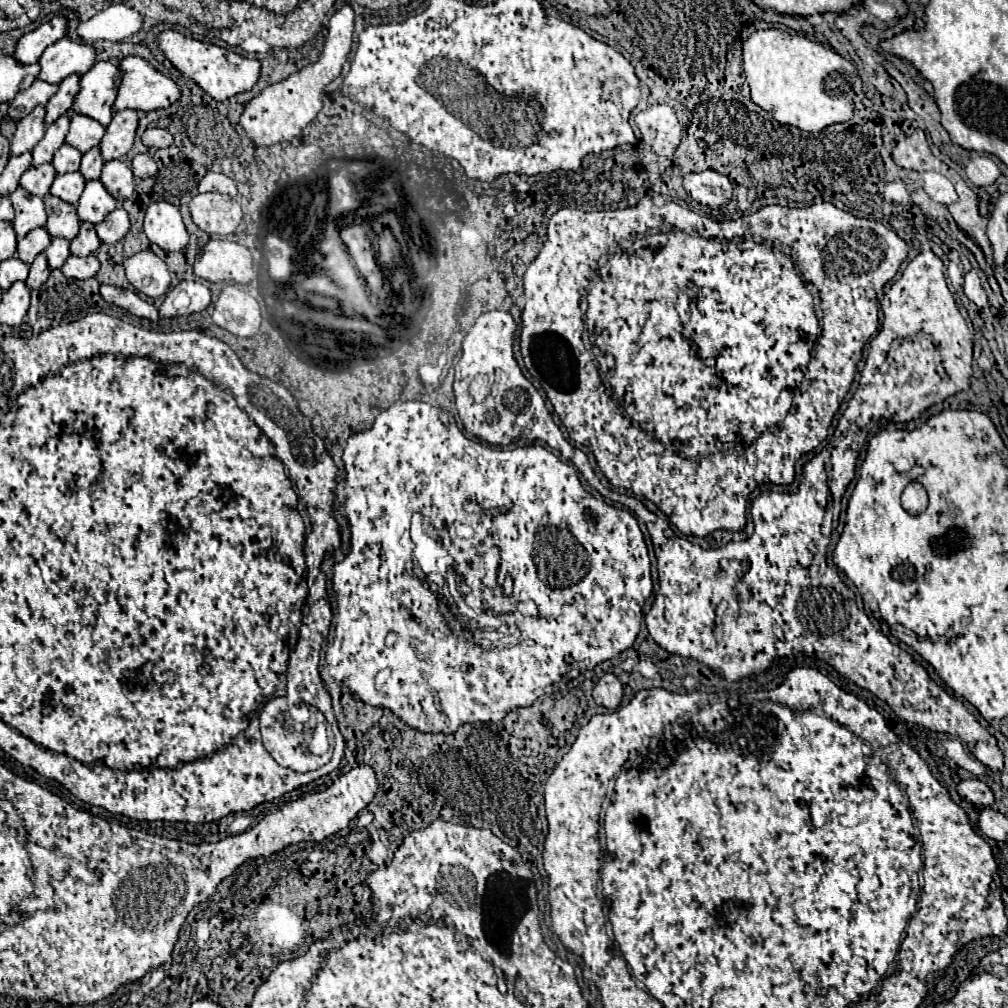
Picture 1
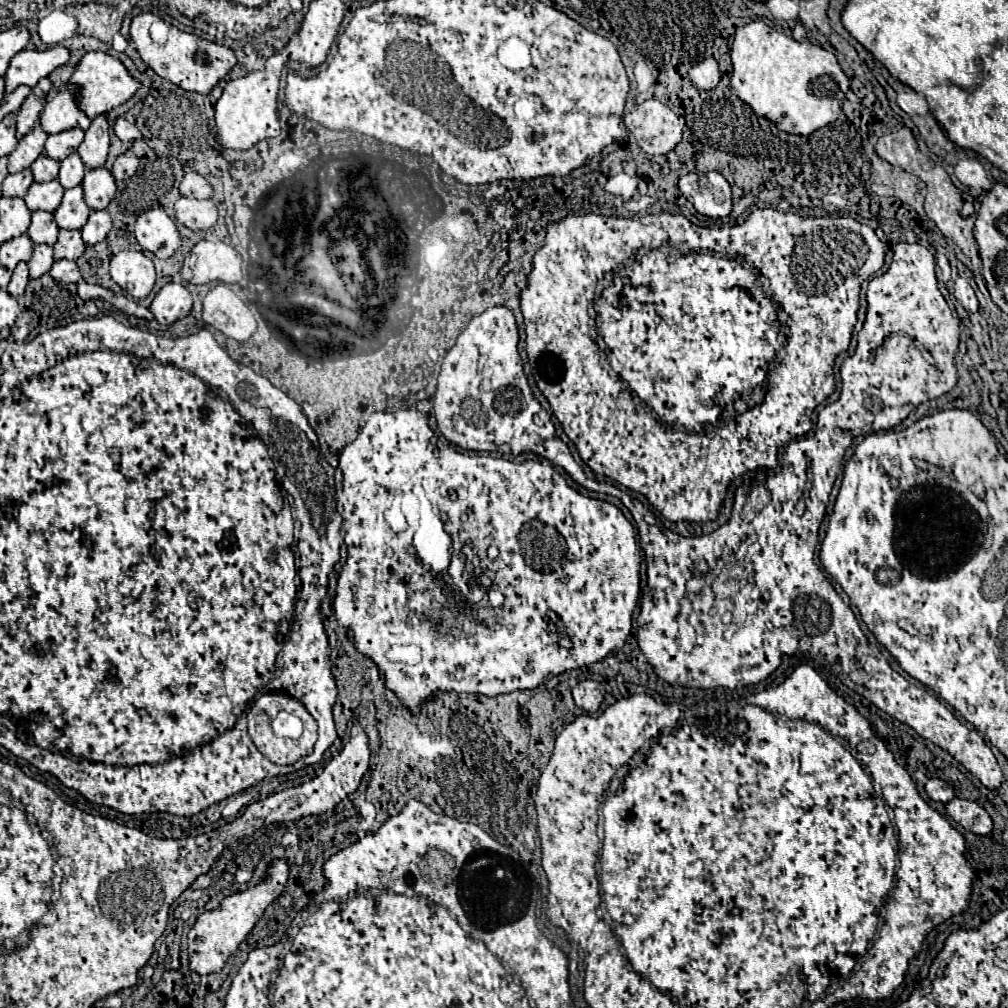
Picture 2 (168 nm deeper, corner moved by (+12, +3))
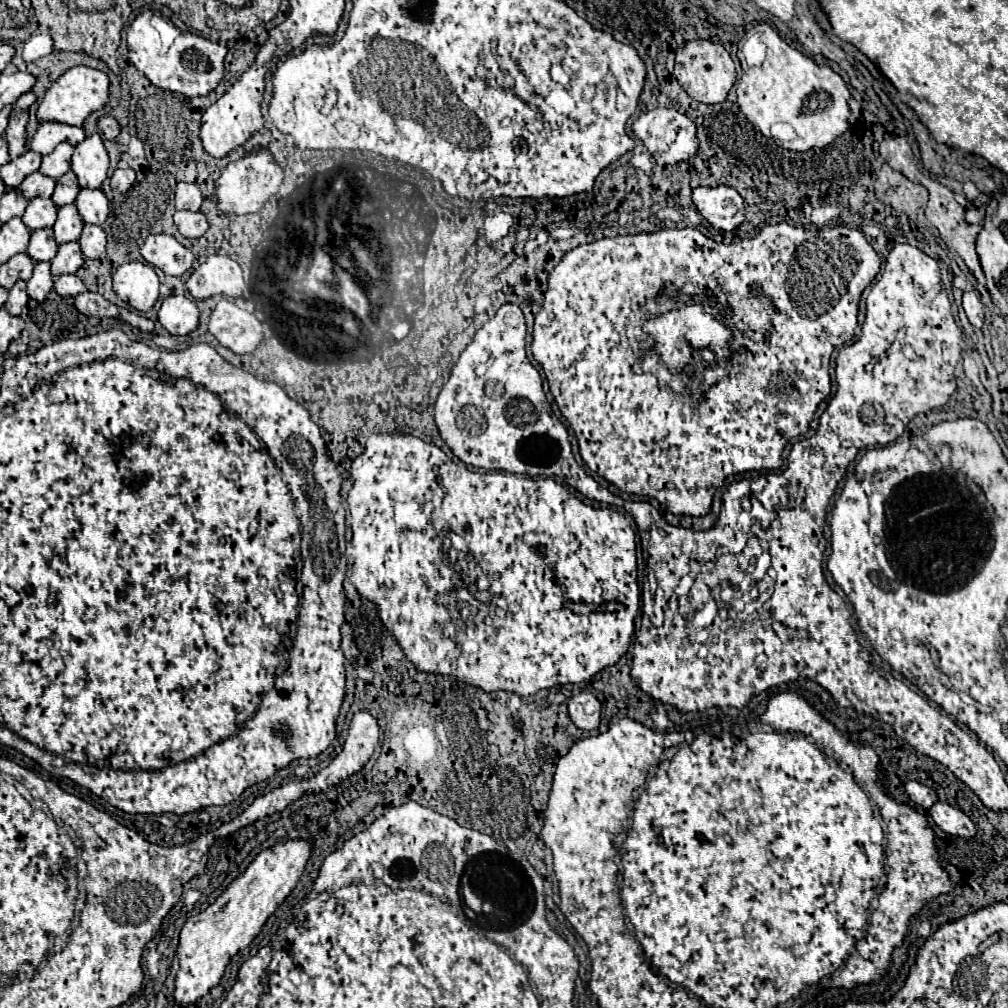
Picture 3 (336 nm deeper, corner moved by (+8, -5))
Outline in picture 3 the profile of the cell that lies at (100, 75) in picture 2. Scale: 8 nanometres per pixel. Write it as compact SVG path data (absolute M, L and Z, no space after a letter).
M76 66L66 70L62 76L58 76L52 86L46 90L38 110L36 118L38 122L60 122L60 124L70 124L70 126L82 126L84 118L102 108L108 100L108 76L100 70L86 68L86 66Z

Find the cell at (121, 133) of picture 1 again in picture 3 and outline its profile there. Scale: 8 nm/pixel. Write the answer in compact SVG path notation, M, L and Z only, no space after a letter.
M92 134L84 142L76 144L70 166L80 188L100 188L108 172L108 152L100 134Z

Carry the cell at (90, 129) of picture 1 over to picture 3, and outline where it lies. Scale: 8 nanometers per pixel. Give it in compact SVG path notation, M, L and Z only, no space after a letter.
M68 142L58 144L52 154L46 154L46 156L42 158L42 166L40 166L38 170L40 170L44 176L50 176L50 178L58 180L60 176L64 176L64 174L70 170L68 162L70 162L72 150L74 150L74 146L68 144Z

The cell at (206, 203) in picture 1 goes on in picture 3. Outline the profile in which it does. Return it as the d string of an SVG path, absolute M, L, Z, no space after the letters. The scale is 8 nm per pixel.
M180 210L174 214L174 224L178 226L180 234L184 238L200 238L206 230L208 230L208 222L204 218L202 212L188 212L188 210Z

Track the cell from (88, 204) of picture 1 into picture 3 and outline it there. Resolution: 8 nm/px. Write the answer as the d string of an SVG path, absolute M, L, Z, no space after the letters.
M74 204L62 206L58 210L58 218L56 218L56 224L52 228L56 244L66 244L66 242L80 240L82 228L84 228L84 222L82 222L76 206Z

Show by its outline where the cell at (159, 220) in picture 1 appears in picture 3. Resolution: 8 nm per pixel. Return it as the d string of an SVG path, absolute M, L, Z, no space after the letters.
M166 234L148 236L140 252L148 264L160 268L168 276L186 274L194 262L194 254L188 248L184 248L174 236Z

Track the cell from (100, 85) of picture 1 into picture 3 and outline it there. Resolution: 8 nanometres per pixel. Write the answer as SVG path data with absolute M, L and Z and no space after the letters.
M44 122L38 126L34 138L30 140L30 150L38 152L42 156L50 154L60 142L68 142L68 144L78 144L82 142L84 130L76 128L76 126L60 126L58 122Z

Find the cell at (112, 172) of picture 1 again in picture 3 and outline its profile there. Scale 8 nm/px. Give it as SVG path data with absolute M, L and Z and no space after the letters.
M100 188L96 190L80 190L74 200L78 214L88 224L102 224L108 218L108 198Z

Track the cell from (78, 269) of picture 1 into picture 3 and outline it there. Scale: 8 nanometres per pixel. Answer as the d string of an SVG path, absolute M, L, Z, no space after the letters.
M66 274L66 276L56 276L54 278L54 292L62 298L78 296L84 290L86 288L84 288L84 284L80 282L80 278L76 274Z

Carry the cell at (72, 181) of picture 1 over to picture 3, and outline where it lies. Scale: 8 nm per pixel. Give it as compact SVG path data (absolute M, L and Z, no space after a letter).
M32 198L26 206L22 222L30 232L40 228L52 228L56 222L56 212L58 208L52 206L50 198Z

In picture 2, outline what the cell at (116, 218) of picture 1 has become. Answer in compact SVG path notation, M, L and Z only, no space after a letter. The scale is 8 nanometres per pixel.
M94 210L88 218L88 222L82 226L82 238L86 244L98 244L106 238L106 234L112 228L112 218L106 210Z

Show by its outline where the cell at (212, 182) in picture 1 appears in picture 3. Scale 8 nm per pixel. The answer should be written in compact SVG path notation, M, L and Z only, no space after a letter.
M178 182L176 194L174 194L174 202L176 202L176 210L198 212L200 204L202 204L202 194L200 194L200 190L194 184Z

